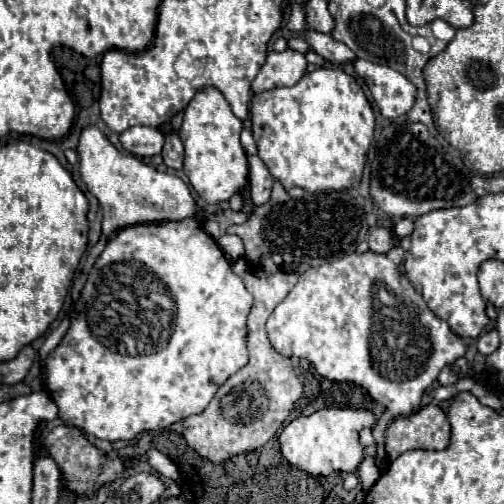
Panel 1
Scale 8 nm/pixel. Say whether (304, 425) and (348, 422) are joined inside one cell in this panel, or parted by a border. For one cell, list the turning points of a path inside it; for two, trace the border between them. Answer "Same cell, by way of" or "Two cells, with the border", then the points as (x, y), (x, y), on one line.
Same cell, by way of (337, 433)

